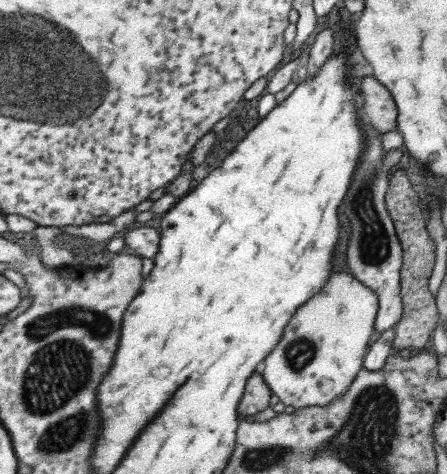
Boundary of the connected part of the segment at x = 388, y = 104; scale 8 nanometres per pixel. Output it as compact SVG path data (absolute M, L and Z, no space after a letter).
M372 75L364 76L359 84L363 98L361 113L368 125L380 135L396 129L396 107L391 94Z

